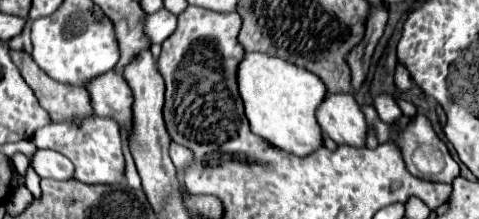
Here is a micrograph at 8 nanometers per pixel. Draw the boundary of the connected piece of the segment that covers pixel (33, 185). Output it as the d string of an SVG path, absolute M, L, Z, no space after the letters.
M29 168L27 174L25 174L25 186L29 188L29 192L35 199L40 198L42 191L39 188L39 178L37 178L37 174L33 174L33 168Z

